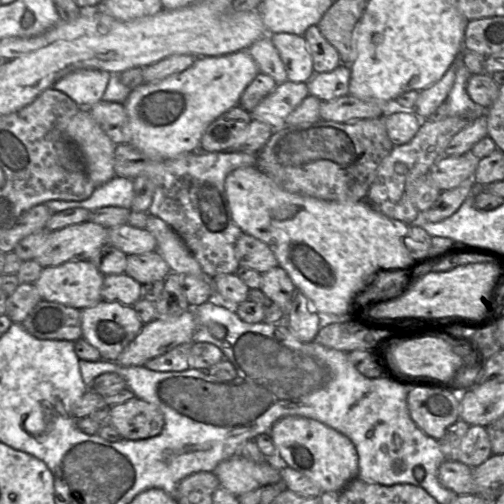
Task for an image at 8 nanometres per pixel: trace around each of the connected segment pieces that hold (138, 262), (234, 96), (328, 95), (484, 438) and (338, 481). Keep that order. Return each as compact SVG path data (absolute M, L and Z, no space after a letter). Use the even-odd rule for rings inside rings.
M158 251L127 255L125 274L142 285L165 280L170 273L170 266Z
M248 50L217 57L200 57L187 70L160 82L143 83L134 88L123 103L127 114L125 144L143 152L153 160L172 159L184 153L201 151L200 143L208 126L218 117L239 106L247 86L260 73Z
M341 64L328 73L315 74L307 83L309 93L321 101L332 101L349 95L351 70L349 65Z
M479 425L470 426L461 440L458 461L474 468L484 463L492 455L491 443L486 427Z
M286 416L274 423L270 430L283 466L303 473L323 492L341 492L352 480L358 478L358 454L351 440L335 429L311 418Z

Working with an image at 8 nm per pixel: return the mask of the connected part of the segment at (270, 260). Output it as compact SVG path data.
M244 232L236 243L236 257L241 267L252 268L261 274L279 266L274 252L265 242Z

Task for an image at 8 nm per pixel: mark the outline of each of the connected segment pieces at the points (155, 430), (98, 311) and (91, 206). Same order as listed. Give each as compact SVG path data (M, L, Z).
M139 398L111 407L108 424L125 440L141 440L158 435L164 428L161 409Z
M101 300L81 311L82 337L107 361L116 361L144 323L132 306Z
M116 176L107 183L97 187L86 200L49 200L43 204L46 205L52 213L57 213L72 208L84 208L89 211L94 211L108 206L131 209L133 200L133 180Z

